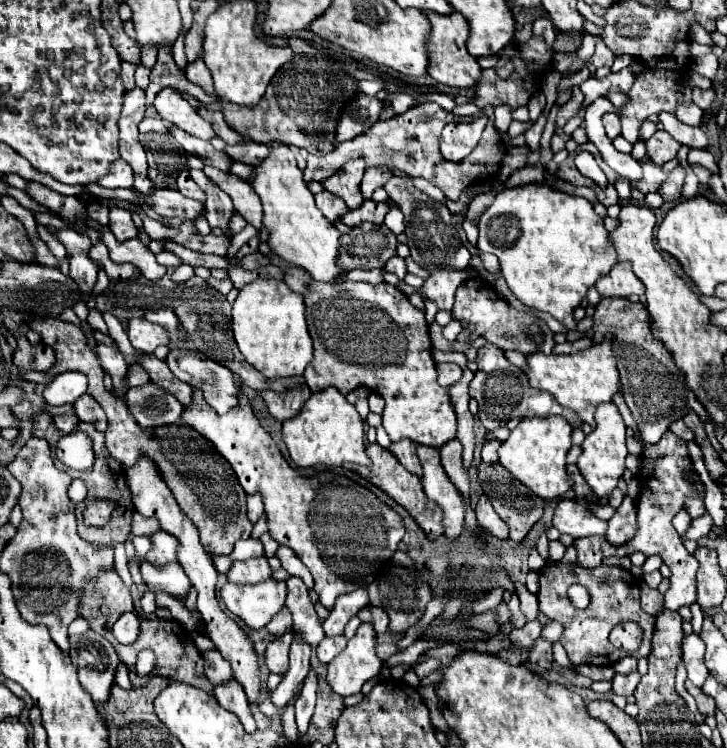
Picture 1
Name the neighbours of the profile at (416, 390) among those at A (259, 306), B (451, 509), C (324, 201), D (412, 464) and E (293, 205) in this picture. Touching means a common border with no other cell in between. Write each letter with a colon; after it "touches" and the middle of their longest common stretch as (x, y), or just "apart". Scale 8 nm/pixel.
A: touches (305, 318)
B: touches (427, 445)
C: apart
D: touches (406, 439)
E: touches (311, 275)

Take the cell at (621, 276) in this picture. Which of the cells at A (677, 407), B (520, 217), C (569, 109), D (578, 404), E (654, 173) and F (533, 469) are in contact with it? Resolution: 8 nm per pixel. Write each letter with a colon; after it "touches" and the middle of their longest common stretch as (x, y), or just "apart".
A: touches (613, 296)
B: touches (605, 273)
C: apart
D: apart
E: apart
F: apart

